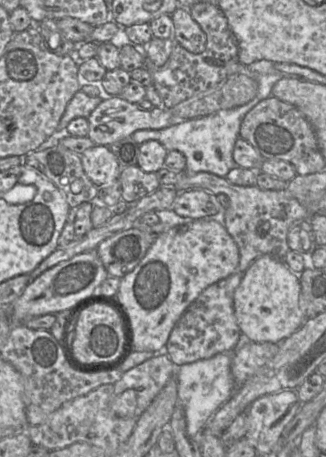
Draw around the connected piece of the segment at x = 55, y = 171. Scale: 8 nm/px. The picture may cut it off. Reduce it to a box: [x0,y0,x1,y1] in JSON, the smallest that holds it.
[23,144,99,209]

